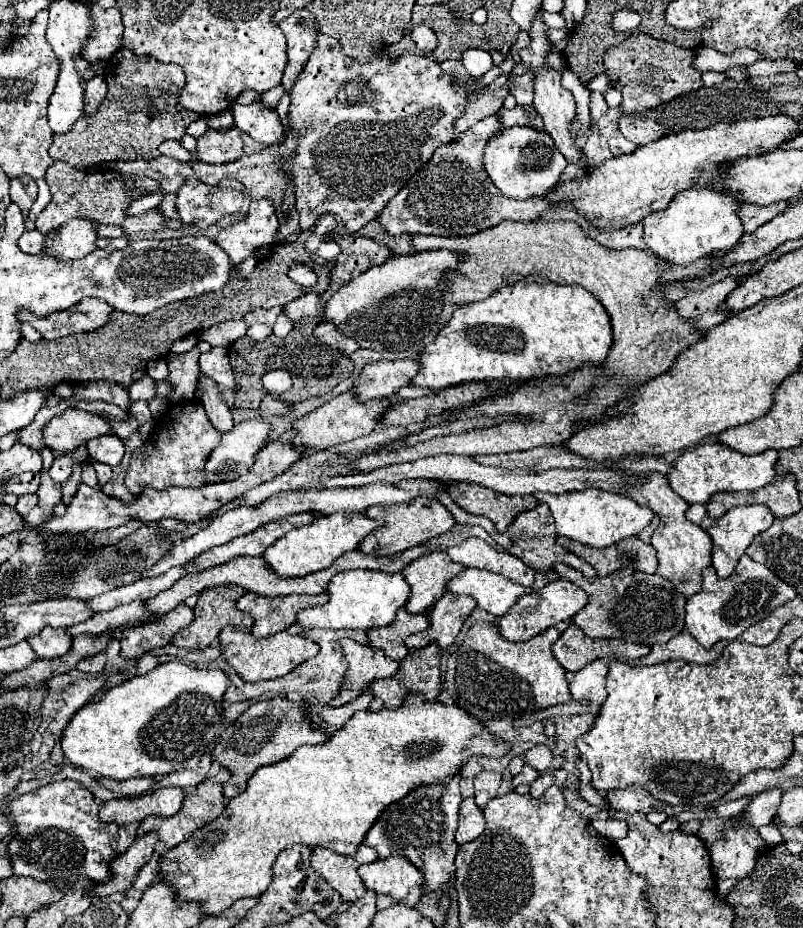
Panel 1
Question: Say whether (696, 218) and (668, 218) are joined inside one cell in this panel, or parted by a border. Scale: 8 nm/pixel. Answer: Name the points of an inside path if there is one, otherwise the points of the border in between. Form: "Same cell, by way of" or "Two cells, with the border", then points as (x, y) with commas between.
Same cell, by way of (682, 217)

